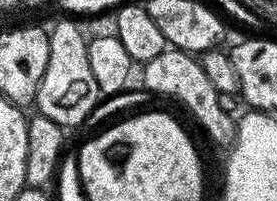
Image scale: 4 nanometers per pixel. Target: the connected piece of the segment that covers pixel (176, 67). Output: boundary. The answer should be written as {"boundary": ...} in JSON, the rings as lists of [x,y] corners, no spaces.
{"boundary":[[[166,48],[155,56],[155,60],[144,63],[141,78],[153,94],[166,94],[169,98],[178,98],[193,113],[193,118],[209,133],[213,142],[232,143],[235,133],[230,115],[220,108],[220,96],[211,84],[207,72],[203,72],[200,61],[194,55],[176,48]]]}

